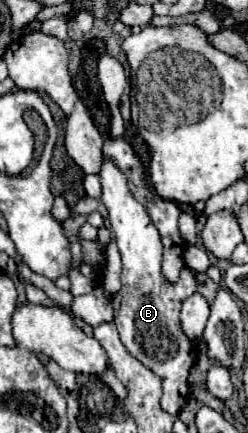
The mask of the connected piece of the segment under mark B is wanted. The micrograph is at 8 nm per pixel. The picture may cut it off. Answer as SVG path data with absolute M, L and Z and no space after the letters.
M113 160L101 162L101 200L109 210L111 230L123 258L123 288L111 298L115 310L115 326L125 348L163 378L163 410L177 414L189 400L189 370L195 362L195 342L189 340L179 322L179 310L187 296L197 292L195 272L185 268L175 284L167 282L161 274L163 244L161 236L151 222L147 210L133 198L127 176Z

